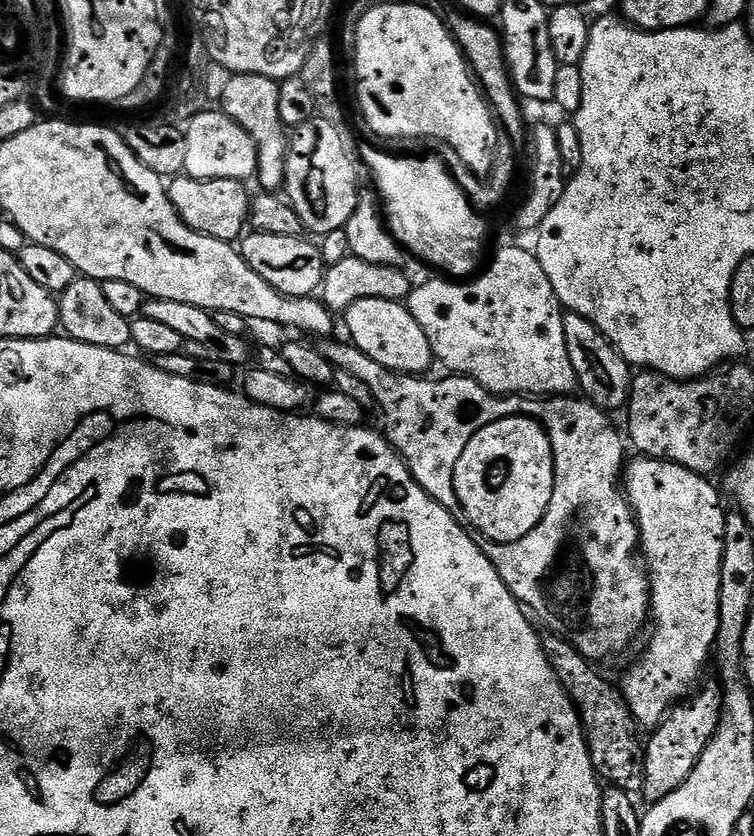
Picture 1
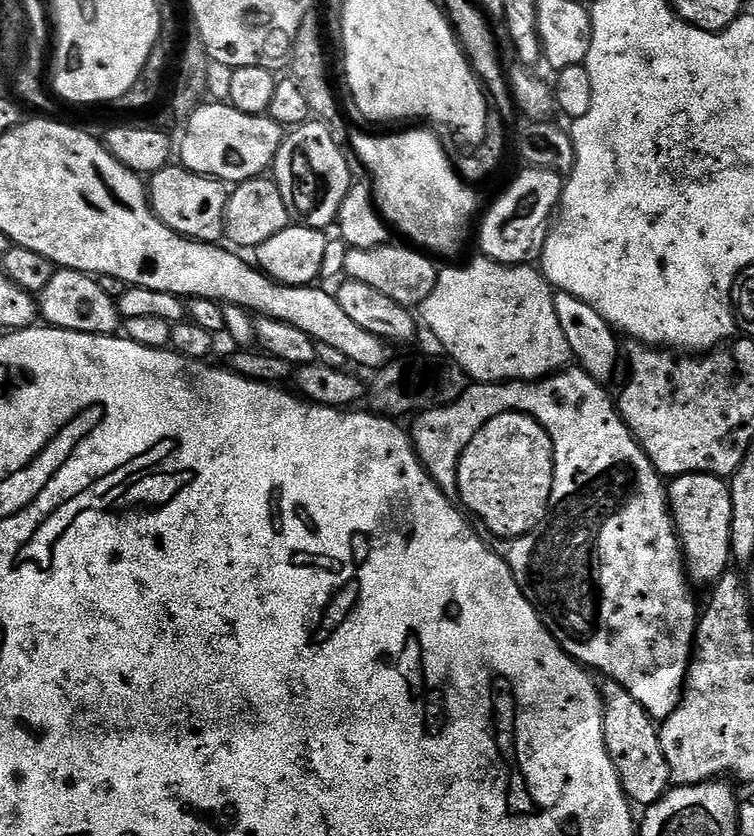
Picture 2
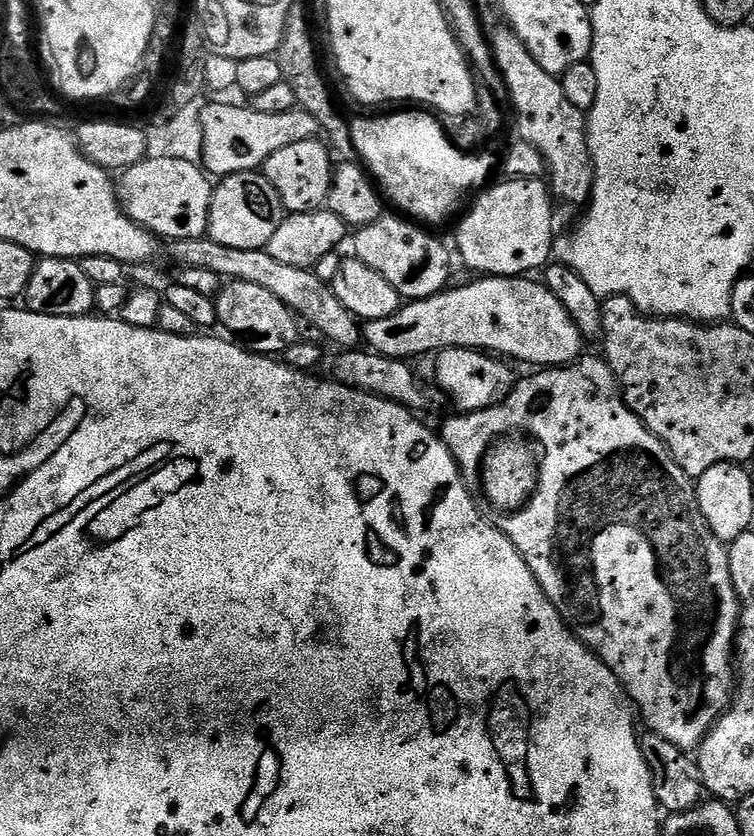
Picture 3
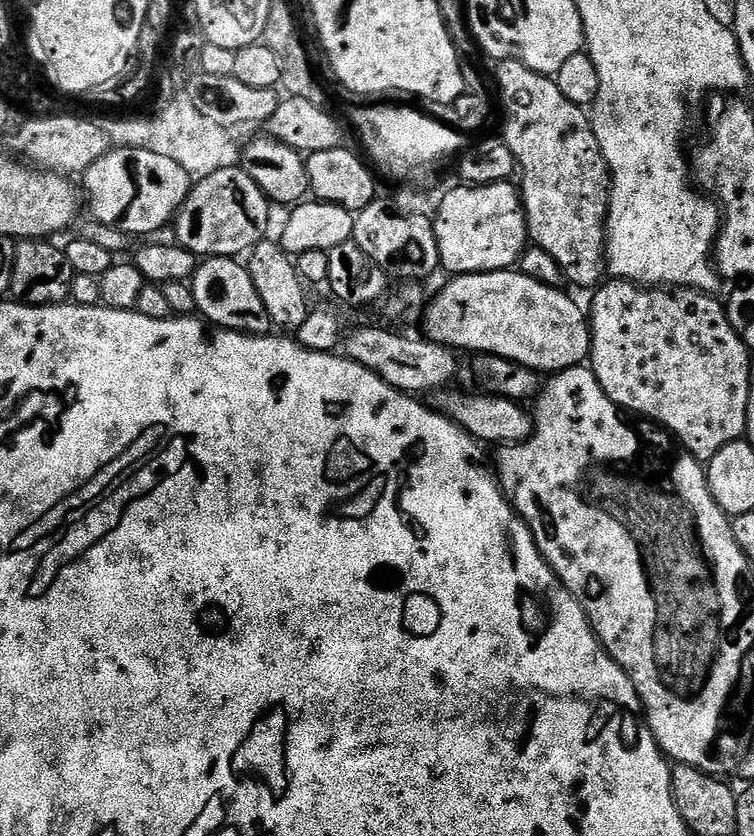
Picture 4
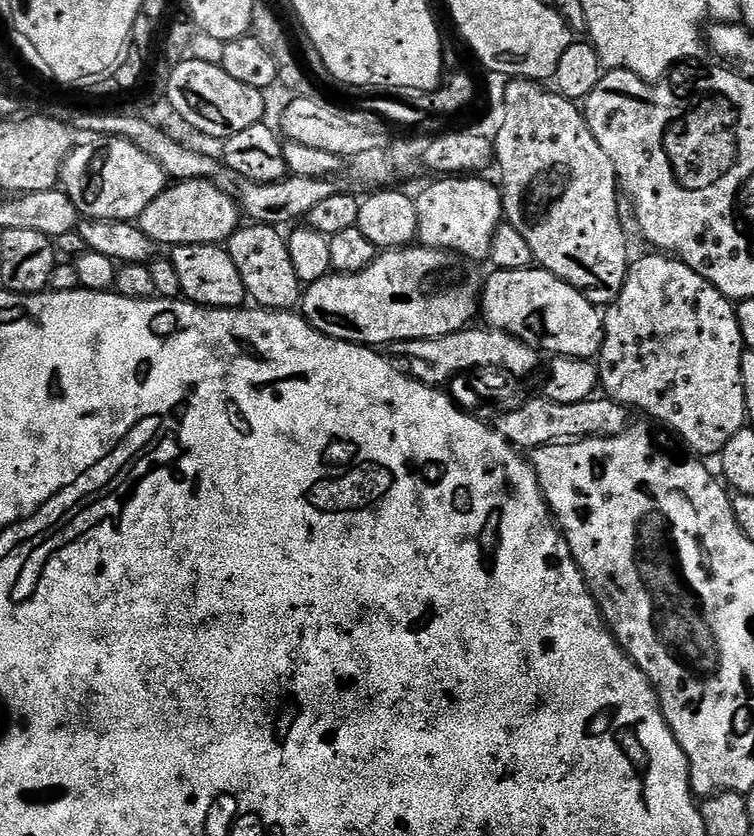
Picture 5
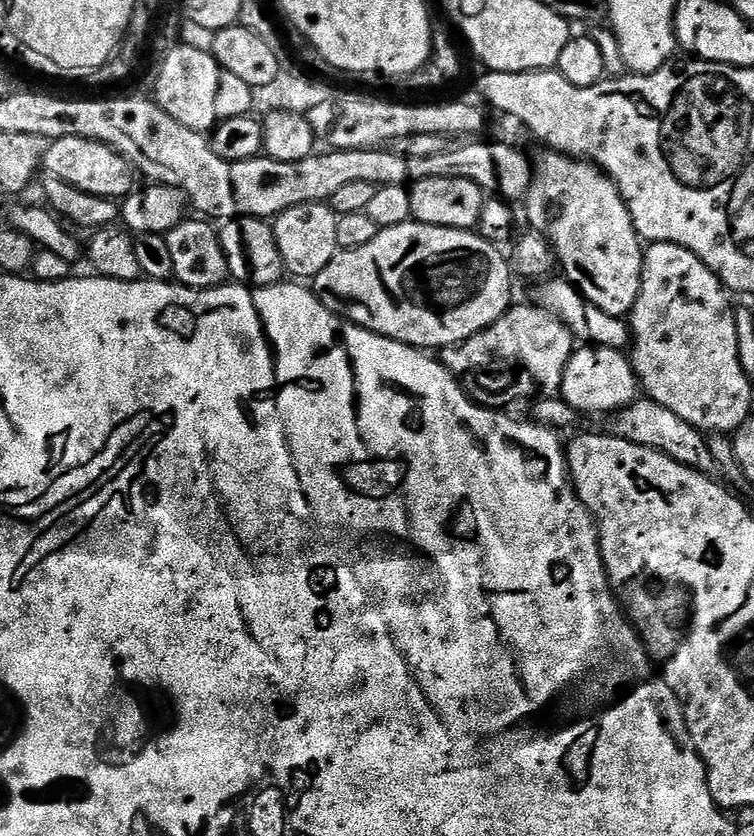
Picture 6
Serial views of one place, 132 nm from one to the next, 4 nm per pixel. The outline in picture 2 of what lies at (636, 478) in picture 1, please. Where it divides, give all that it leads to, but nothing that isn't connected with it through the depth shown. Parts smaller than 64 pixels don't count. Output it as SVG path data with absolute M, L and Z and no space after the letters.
M695 472L675 477L667 485L668 503L672 509L672 521L680 538L680 546L686 553L686 572L697 585L711 586L729 571L732 560L730 546L730 490L728 480Z

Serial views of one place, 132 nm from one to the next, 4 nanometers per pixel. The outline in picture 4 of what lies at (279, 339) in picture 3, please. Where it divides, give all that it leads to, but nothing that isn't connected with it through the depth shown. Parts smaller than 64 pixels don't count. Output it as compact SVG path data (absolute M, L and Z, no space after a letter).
M231 256L201 259L196 265L190 287L196 312L207 323L224 328L227 332L242 332L250 336L266 336L273 331L270 314L266 314L266 306L262 306L262 298L258 298L258 290L254 290L254 282L247 267L239 259Z

